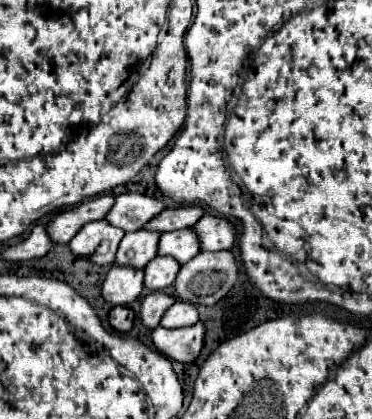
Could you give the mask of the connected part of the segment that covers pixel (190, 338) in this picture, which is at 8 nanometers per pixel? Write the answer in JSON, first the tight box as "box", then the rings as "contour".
{"box":[152,322,204,364],"contour":[[[198,322],[194,326],[168,330],[162,326],[156,326],[152,330],[152,342],[160,354],[164,354],[170,360],[190,364],[198,358],[204,342],[204,324]]]}

